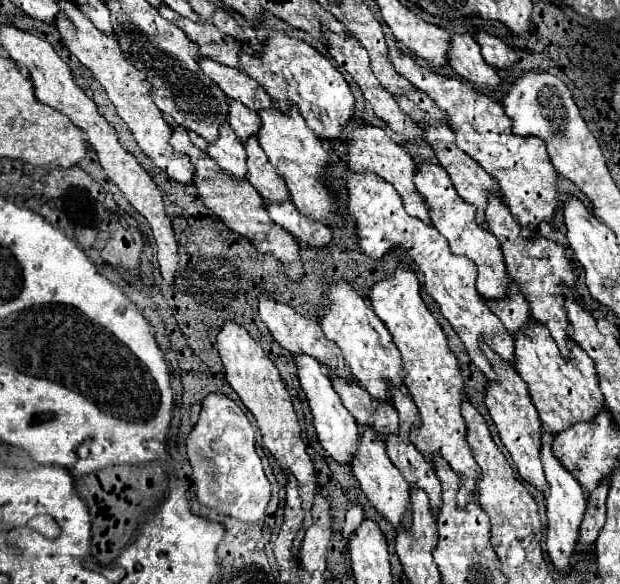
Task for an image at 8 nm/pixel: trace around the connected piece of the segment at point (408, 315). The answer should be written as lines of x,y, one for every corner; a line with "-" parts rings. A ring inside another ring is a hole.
404,265
396,269
396,273
388,275
386,279
378,281
370,291
370,301
374,313
380,317
380,321
386,325
386,329
392,333
392,339
402,355
404,369
406,369
406,389
412,395
422,425
412,431
410,439
414,445
422,451
424,457
428,457
428,463
434,463
432,457
440,455
446,459
446,463
456,469
456,475
460,477
460,489
456,495
456,503
460,509
466,507
476,497
478,491
478,479
480,479
480,467
472,457
472,451
466,443
466,423
460,413
462,401
468,397
464,391
464,379
460,373
460,363
454,357
454,353
448,347
448,339
438,325
438,321
432,317
432,313
426,309
422,297
420,297
420,283
412,271
408,271

